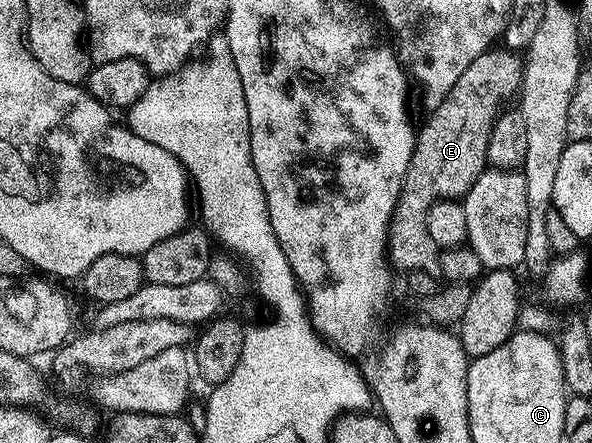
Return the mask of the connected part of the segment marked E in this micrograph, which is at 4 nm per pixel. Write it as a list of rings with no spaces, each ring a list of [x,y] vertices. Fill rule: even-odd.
[[[495,46],[489,48],[456,82],[449,96],[433,109],[430,121],[423,128],[419,127],[414,141],[414,153],[408,162],[406,177],[402,180],[402,189],[394,207],[394,218],[390,221],[388,237],[388,256],[395,269],[402,268],[406,272],[424,270],[424,274],[440,277],[439,247],[432,242],[432,234],[428,234],[428,210],[438,200],[458,200],[465,197],[466,191],[486,171],[488,161],[488,138],[492,134],[492,126],[496,122],[499,112],[503,111],[506,96],[517,97],[522,87],[522,70],[524,60],[515,49],[509,46]]]

